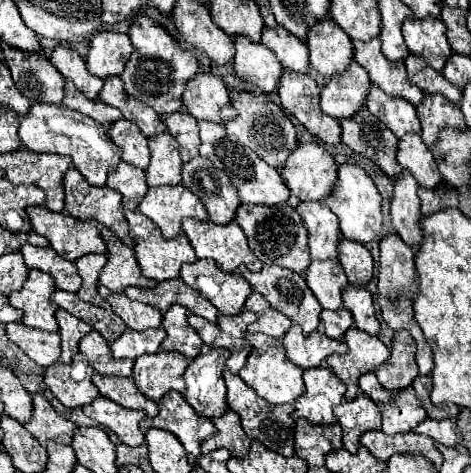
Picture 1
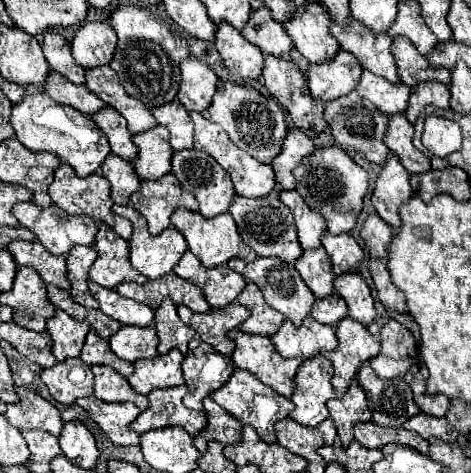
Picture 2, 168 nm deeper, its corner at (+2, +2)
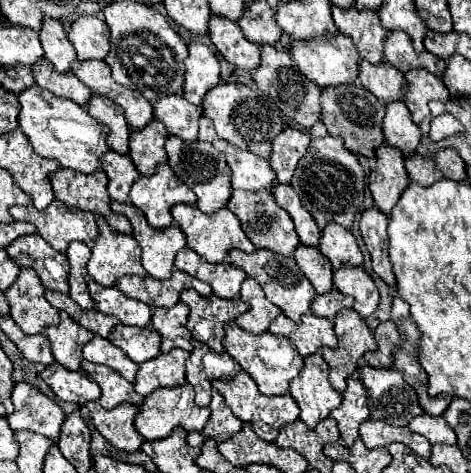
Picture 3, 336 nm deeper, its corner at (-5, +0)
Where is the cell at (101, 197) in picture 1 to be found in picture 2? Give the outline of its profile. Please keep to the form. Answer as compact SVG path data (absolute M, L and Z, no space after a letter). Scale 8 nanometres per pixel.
M61 163L55 173L53 173L53 183L49 185L49 197L55 201L57 207L61 207L65 213L69 215L89 215L93 219L99 219L99 221L105 221L117 235L121 235L125 241L129 241L131 237L131 225L129 221L117 217L113 211L111 211L111 197L109 197L109 181L105 181L103 175L87 175L87 177L77 177L73 167L67 165L67 163Z

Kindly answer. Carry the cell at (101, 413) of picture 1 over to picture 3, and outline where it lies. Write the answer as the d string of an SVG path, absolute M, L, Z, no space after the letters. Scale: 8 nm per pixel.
M88 401L92 423L102 433L106 441L110 441L116 449L122 451L138 451L144 443L144 437L134 429L134 419L138 407L132 403L122 403L114 409L100 407L98 401Z

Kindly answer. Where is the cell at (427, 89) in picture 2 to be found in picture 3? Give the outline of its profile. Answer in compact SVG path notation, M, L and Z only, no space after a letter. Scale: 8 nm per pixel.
M412 69L406 75L406 95L404 95L404 103L412 113L412 121L420 123L430 111L428 111L428 101L436 99L436 101L448 101L448 89L444 87L442 79L432 75L426 69Z

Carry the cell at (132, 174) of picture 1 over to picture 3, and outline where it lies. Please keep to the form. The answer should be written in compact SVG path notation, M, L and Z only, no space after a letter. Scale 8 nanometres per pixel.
M108 151L102 157L102 169L108 175L108 193L118 203L128 203L128 193L134 179L140 177L136 165L128 155L118 155L116 151Z

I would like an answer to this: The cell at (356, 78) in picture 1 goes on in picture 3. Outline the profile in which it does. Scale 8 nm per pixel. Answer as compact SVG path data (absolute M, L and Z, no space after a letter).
M338 33L336 37L316 37L310 41L292 41L290 45L290 53L294 63L300 67L300 71L316 85L320 87L336 87L336 85L354 85L354 81L358 79L358 51L352 45L352 41L348 37L344 37L342 33Z

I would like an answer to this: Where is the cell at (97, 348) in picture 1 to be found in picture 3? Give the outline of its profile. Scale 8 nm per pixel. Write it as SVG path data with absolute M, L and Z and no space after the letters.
M94 335L92 341L88 341L84 345L84 359L92 361L92 363L102 363L108 365L110 369L118 371L124 379L134 381L136 373L138 373L138 365L132 363L116 345L112 345L108 339Z

